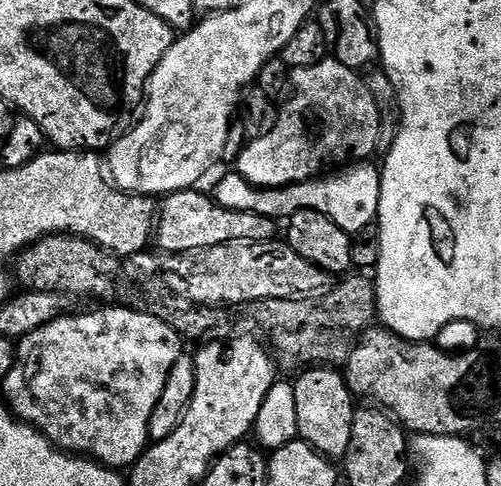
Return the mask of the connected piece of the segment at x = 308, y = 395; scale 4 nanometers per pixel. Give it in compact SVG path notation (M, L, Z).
M328 365L304 369L294 379L294 406L298 409L299 438L332 461L343 460L350 445L350 429L357 413L348 380Z

